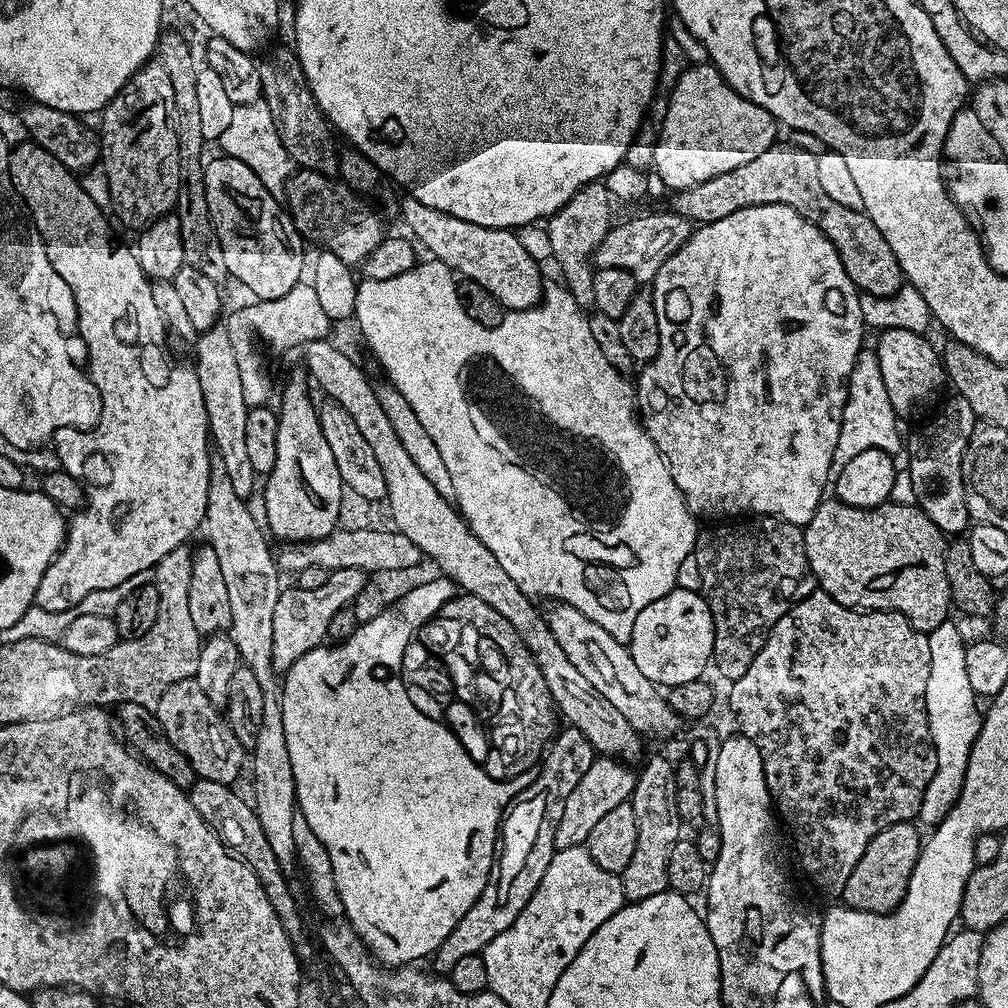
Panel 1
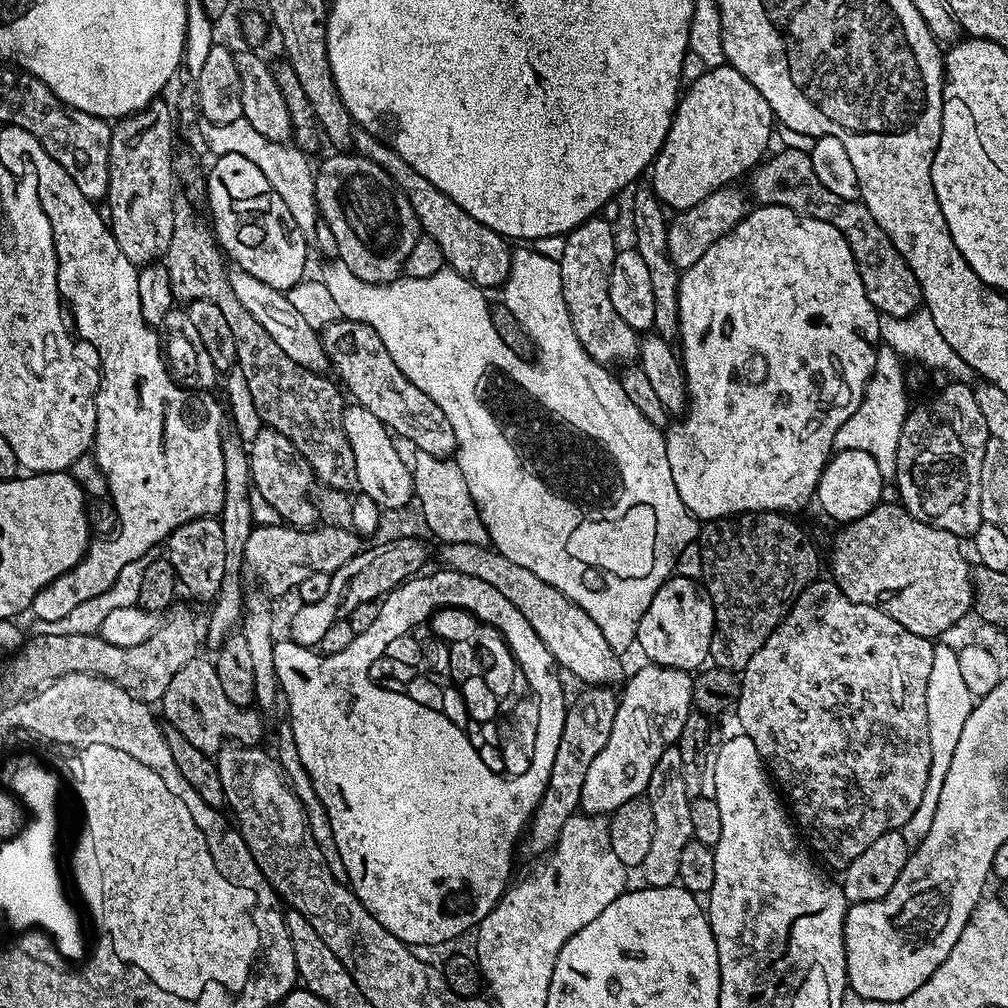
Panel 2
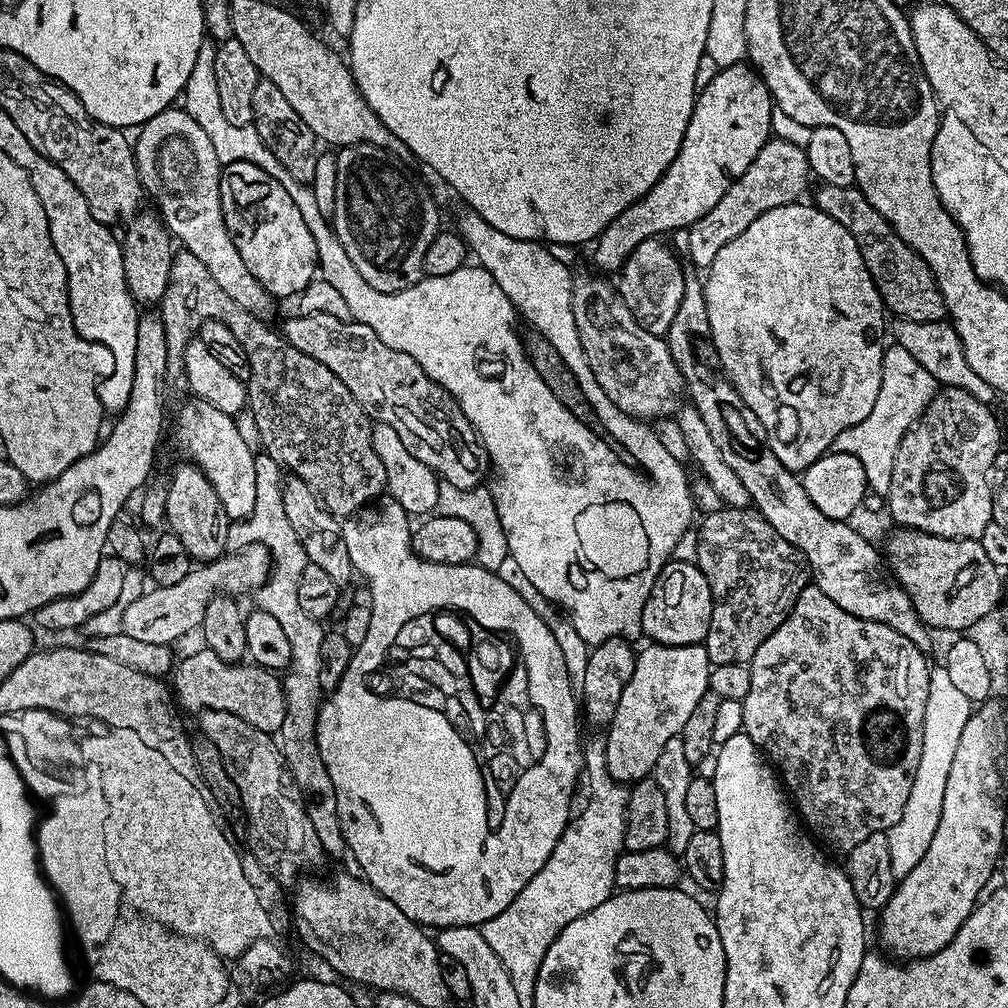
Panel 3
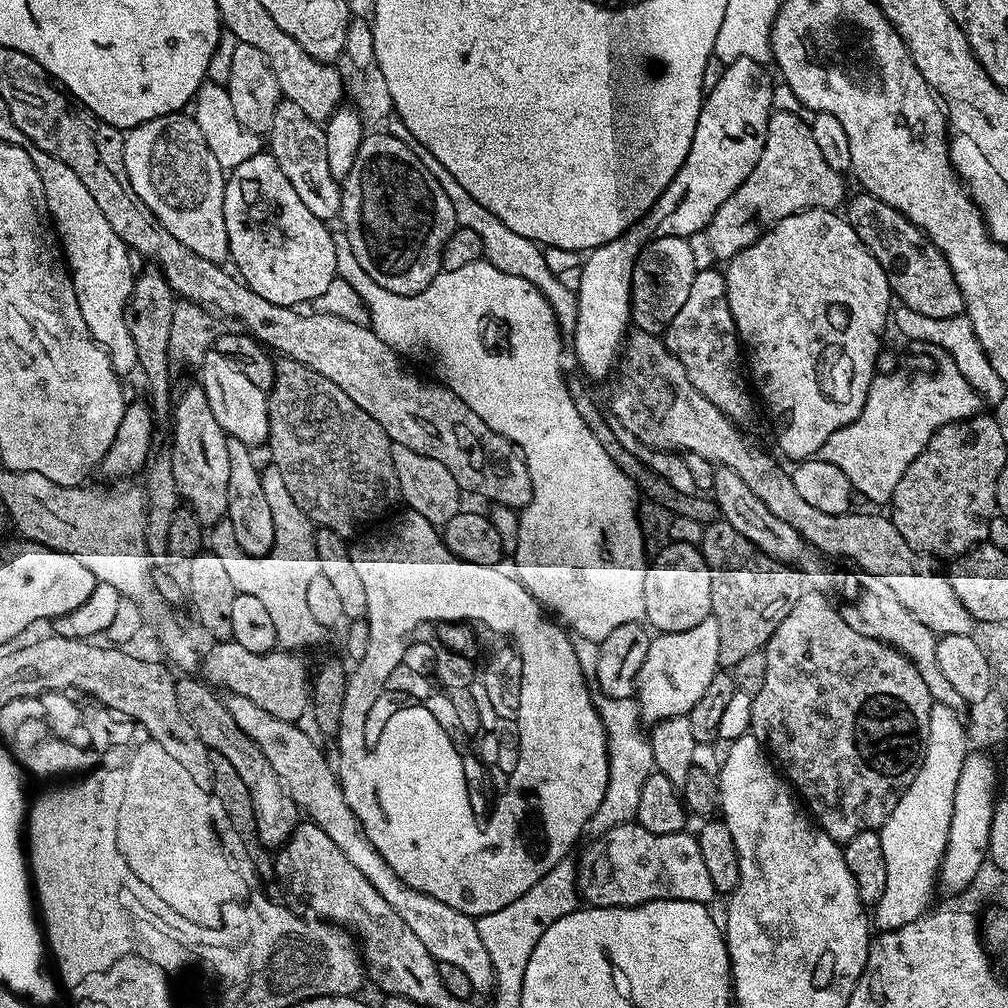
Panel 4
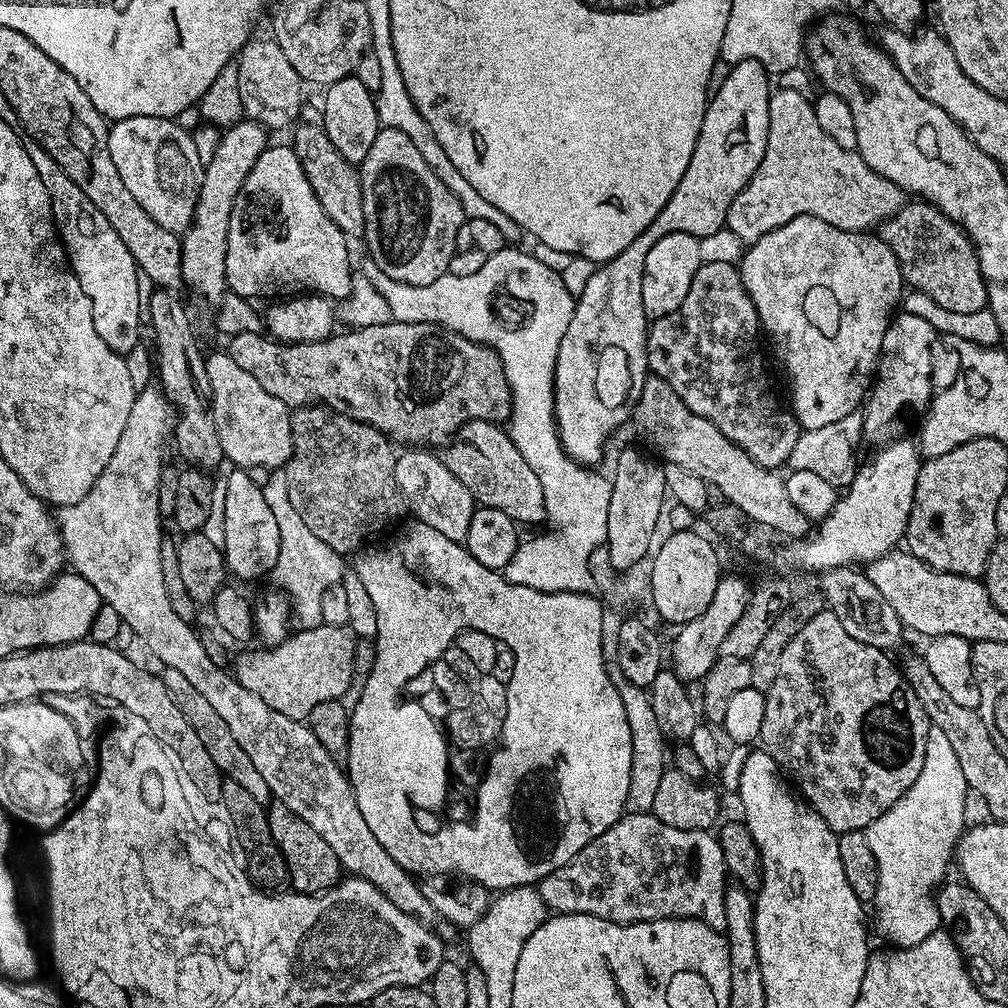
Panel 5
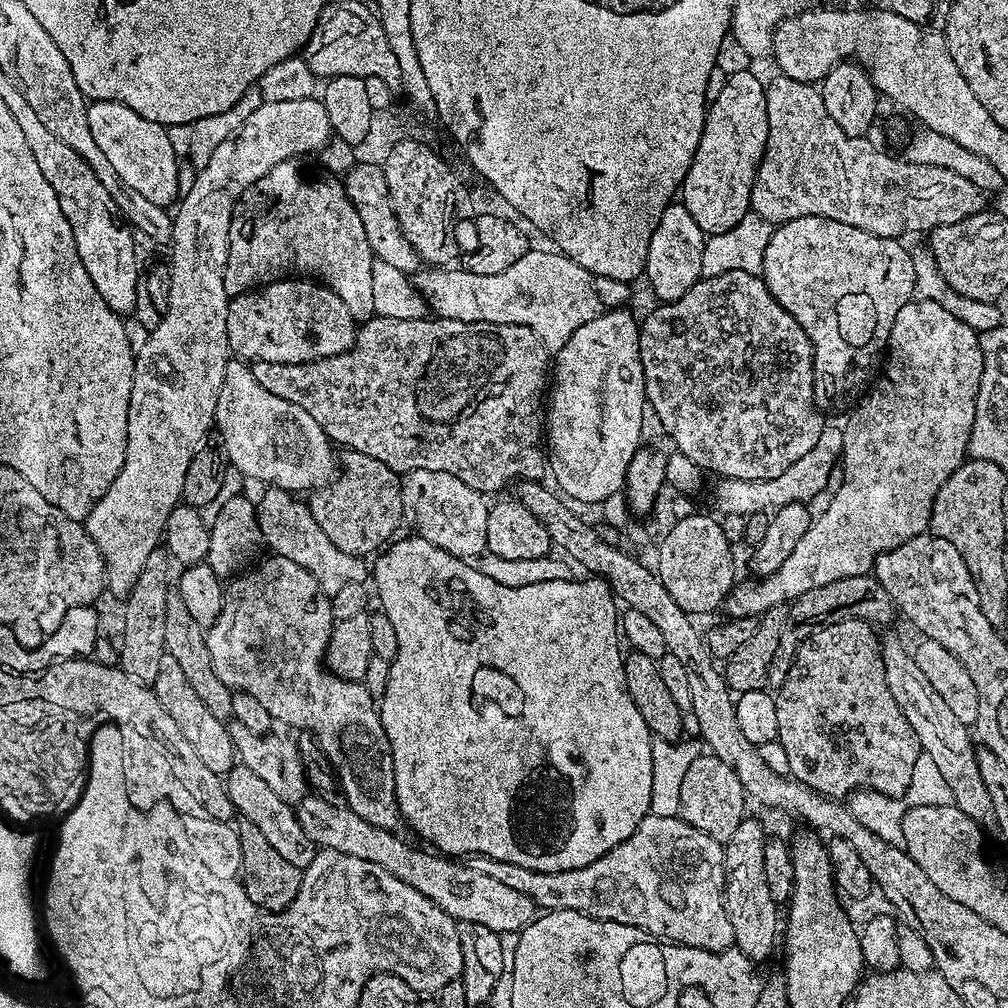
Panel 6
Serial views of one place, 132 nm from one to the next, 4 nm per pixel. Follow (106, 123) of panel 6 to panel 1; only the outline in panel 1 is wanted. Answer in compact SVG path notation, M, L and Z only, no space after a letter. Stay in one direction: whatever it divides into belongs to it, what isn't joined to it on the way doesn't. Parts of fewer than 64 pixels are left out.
M328 338L310 340L303 345L302 352L304 352L305 364L303 367L314 381L315 387L317 384L324 391L323 395L327 399L337 400L342 406L342 410L346 410L346 414L350 414L350 418L354 418L354 426L358 426L358 430L362 430L362 438L366 438L370 450L374 450L374 458L378 458L378 466L382 466L382 478L386 478L386 505L388 504L388 512L392 515L393 522L396 523L393 524L395 531L406 534L406 538L410 538L410 542L414 542L414 546L418 546L420 552L427 559L429 556L440 567L439 571L447 576L461 593L474 598L482 598L482 602L486 602L486 606L494 606L494 610L498 610L498 614L502 614L502 618L506 618L506 622L510 622L510 626L514 626L514 630L520 635L525 646L530 650L530 654L536 659L536 664L541 668L542 678L552 696L555 711L563 719L565 716L568 719L565 721L571 727L582 730L582 734L586 734L586 738L600 756L610 756L621 762L632 762L632 759L640 752L641 733L636 732L634 726L630 726L630 722L626 722L624 715L616 707L610 706L610 702L606 702L606 698L602 698L602 694L598 694L598 690L594 690L594 686L590 686L590 681L576 669L574 662L570 662L570 658L566 658L566 650L562 650L562 646L558 646L558 638L554 638L545 613L539 612L532 605L535 604L533 597L525 594L516 585L514 578L510 578L510 574L506 574L506 570L502 570L498 558L494 558L494 554L490 554L490 550L474 535L472 527L460 515L457 505L449 497L438 494L438 490L434 490L434 485L430 483L430 478L426 478L426 474L422 474L422 470L418 470L414 458L410 458L410 454L403 448L398 434L394 434L394 426L390 426L390 418L386 418L386 410L382 410L382 406L378 402L378 394L373 381L368 381L367 374L342 349L335 348L330 341L331 339Z

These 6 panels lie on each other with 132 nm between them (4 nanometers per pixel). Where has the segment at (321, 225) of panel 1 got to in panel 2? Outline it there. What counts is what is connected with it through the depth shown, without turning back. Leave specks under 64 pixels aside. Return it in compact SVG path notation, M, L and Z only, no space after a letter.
M332 154L315 169L316 177L316 211L319 219L329 224L338 242L338 259L358 278L371 284L391 284L401 279L404 264L410 258L422 229L414 214L414 206L410 206L410 198L382 170L372 163L370 158L359 154Z

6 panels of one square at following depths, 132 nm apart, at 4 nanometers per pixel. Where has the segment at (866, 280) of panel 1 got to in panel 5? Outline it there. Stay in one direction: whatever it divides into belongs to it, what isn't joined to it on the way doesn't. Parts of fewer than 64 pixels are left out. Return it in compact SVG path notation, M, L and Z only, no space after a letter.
M923 202L905 203L903 208L884 221L878 235L886 242L886 246L890 246L890 250L894 250L894 258L898 258L904 283L909 289L934 298L938 306L944 307L945 310L954 310L954 314L974 314L987 309L986 282L982 278L982 270L972 241L968 239L963 228L959 228L953 220L947 220L932 205Z

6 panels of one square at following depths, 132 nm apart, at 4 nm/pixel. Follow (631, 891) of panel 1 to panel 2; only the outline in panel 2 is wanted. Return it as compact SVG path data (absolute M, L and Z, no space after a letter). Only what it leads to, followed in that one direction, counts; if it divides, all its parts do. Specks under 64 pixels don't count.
M672 745L662 752L653 773L650 774L645 795L653 807L654 835L653 841L650 842L649 853L643 858L639 871L647 887L671 888L679 879L679 855L686 843L694 837L690 817L691 799L686 794L684 759L679 745Z

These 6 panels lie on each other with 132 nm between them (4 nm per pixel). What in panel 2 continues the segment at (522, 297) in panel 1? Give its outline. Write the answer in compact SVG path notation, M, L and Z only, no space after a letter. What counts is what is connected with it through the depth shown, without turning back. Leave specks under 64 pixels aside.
M360 130L355 133L354 148L359 155L370 158L373 164L386 170L386 174L394 178L394 182L403 190L406 198L410 198L410 206L414 206L414 214L418 218L423 235L434 238L434 242L442 246L442 254L447 267L458 274L467 276L478 287L485 290L499 289L503 285L508 279L513 253L505 237L482 226L482 222L470 218L470 214L466 214L466 210L462 210L458 202L446 198L446 194L438 190L438 186L426 182L426 178L422 178L422 174L418 174L418 170L414 170L414 166L410 166L406 158L402 158L393 148L389 148L385 141Z

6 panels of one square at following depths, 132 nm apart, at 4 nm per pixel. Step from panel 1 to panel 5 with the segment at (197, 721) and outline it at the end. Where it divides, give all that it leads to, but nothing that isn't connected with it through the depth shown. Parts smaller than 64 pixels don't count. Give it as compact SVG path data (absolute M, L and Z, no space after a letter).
M319 624L313 628L300 628L280 644L256 646L253 652L244 652L237 660L235 657L234 675L239 684L250 690L250 694L258 694L258 698L262 698L266 706L278 710L278 714L304 720L317 704L340 700L351 690L355 677L354 650L357 639L351 628L342 625Z

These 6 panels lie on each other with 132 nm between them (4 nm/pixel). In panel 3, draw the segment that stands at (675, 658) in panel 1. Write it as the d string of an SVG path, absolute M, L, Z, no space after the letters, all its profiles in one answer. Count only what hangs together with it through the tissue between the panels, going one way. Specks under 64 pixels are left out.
M670 559L657 576L642 610L643 635L666 646L704 644L710 630L712 595L710 586L695 563Z

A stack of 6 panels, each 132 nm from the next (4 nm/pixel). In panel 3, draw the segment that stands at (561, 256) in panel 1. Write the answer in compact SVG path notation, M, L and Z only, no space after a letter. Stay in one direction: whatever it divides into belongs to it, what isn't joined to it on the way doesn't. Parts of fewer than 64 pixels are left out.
M577 275L572 282L572 309L578 338L590 370L606 398L627 416L641 422L655 422L677 411L676 395L684 392L684 380L668 349L665 337L642 330L620 297L620 289L603 275Z

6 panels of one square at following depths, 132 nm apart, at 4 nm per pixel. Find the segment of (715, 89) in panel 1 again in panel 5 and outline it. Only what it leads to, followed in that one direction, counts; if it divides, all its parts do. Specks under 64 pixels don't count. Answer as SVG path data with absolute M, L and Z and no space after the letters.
M743 60L731 65L722 90L708 101L708 109L702 118L702 130L698 134L698 142L694 146L694 154L690 158L690 166L686 166L686 174L682 174L682 182L678 182L678 190L670 194L670 202L662 206L658 218L622 250L614 258L603 261L596 272L586 283L586 288L578 297L576 309L570 318L570 326L566 326L566 334L562 334L562 342L558 346L556 373L554 374L554 410L556 411L556 431L560 433L560 441L570 459L585 466L596 466L604 456L604 447L615 428L620 428L631 421L632 412L636 408L638 398L642 394L642 386L648 379L648 329L650 317L642 306L642 270L646 266L646 254L650 254L650 246L658 242L658 238L666 238L666 234L690 234L701 238L712 235L723 229L728 222L728 211L738 198L750 178L758 170L762 162L762 154L766 154L766 138L770 122L770 98L773 85L768 85L770 74L753 60Z

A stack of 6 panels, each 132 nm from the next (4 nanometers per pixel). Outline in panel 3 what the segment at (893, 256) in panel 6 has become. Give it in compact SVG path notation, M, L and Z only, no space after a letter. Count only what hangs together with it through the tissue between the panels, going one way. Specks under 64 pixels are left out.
M797 202L786 206L774 206L774 210L766 210L738 238L730 238L722 250L714 257L714 262L706 270L702 283L706 298L706 314L710 318L710 334L712 345L720 359L720 366L728 381L738 390L738 394L754 410L754 414L766 426L768 443L772 445L772 453L791 472L800 474L804 469L825 455L831 449L834 438L842 434L850 426L862 422L870 410L874 410L874 402L878 399L878 386L882 386L882 358L886 347L884 336L884 316L886 309L878 290L874 286L874 278L870 278L870 270L866 270L866 262L858 250L858 242L830 214L817 208L815 203Z

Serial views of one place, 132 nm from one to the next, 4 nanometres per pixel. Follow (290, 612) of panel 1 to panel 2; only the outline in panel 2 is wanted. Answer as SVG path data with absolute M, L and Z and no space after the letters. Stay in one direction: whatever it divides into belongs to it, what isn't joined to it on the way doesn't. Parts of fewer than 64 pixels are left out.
M414 537L398 538L397 541L376 542L373 548L365 547L346 566L330 576L330 590L320 602L301 603L292 616L290 638L304 648L319 646L323 634L334 622L347 620L348 615L359 603L379 601L394 591L405 580L417 575L428 560L427 543Z

